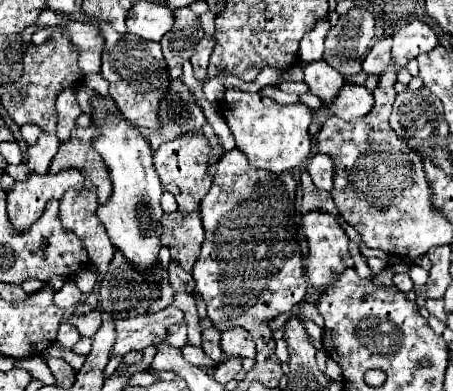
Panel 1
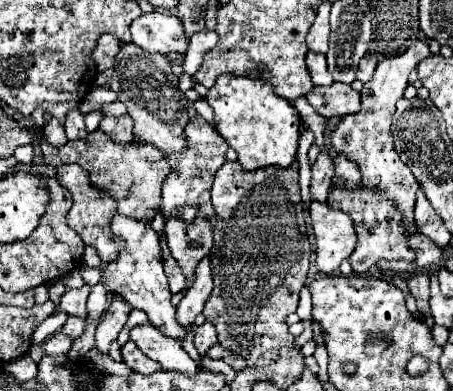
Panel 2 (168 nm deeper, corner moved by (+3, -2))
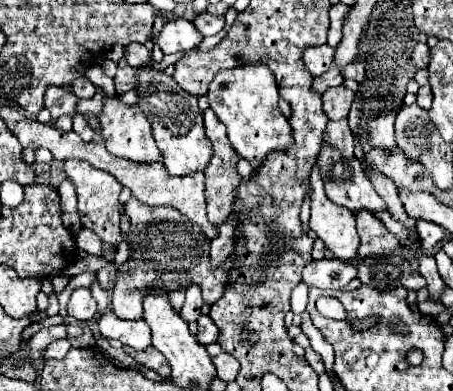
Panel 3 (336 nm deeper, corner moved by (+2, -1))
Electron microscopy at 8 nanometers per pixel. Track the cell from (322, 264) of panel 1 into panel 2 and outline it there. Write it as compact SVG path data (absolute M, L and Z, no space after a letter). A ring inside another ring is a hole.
M316 200L310 204L310 218L316 236L316 270L334 274L340 262L354 252L356 232L352 220L348 214Z

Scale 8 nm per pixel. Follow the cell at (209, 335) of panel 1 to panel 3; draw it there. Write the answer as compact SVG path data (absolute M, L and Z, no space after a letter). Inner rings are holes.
M201 315L197 319L197 325L199 325L199 331L197 331L197 341L201 345L209 345L209 343L215 343L217 337L219 337L219 329L217 325L213 323L213 319L209 315Z

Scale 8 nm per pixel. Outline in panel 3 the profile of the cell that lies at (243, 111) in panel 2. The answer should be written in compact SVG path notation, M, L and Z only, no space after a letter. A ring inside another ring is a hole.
M251 63L235 69L219 71L209 83L207 91L209 107L215 111L219 121L227 127L229 141L239 157L247 159L255 169L263 165L265 157L273 151L283 151L291 145L289 121L277 107L279 89L275 75L263 63Z

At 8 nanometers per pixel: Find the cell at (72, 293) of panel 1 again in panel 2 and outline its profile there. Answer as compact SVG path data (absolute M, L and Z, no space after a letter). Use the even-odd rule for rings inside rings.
M82 286L78 290L66 290L62 300L60 300L60 308L70 314L70 316L82 316L86 318L86 298L90 294L90 286Z

